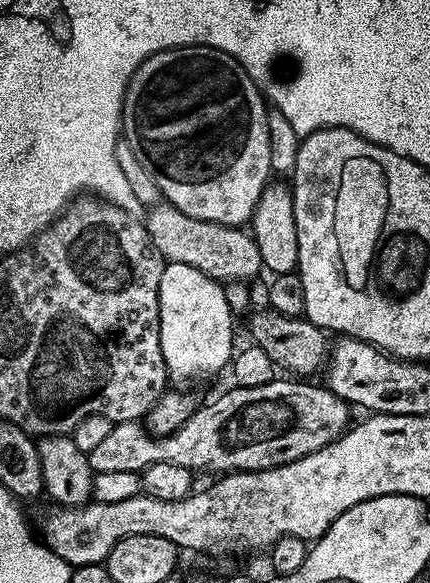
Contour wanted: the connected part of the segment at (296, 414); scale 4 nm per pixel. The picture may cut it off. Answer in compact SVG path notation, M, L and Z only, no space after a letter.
M276 378L265 386L231 386L228 392L223 392L216 400L209 401L204 408L196 407L188 420L167 436L154 435L142 423L134 420L112 423L109 434L89 453L92 473L105 474L120 470L142 473L143 469L153 462L173 462L196 473L260 472L262 468L276 468L305 454L321 450L347 431L347 401L333 394L326 386L318 388L317 385L311 384L315 382L304 382L299 378L283 379L287 380Z

